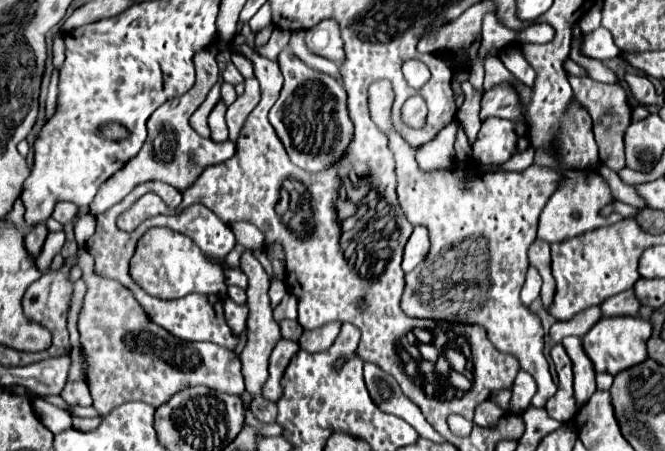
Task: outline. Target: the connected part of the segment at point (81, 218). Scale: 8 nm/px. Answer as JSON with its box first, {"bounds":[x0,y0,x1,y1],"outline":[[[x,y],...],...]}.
{"bounds":[75,213,95,247],"outline":[[[83,213],[83,215],[77,215],[77,221],[75,221],[75,241],[79,247],[85,245],[85,241],[95,233],[95,217],[91,213]]]}

